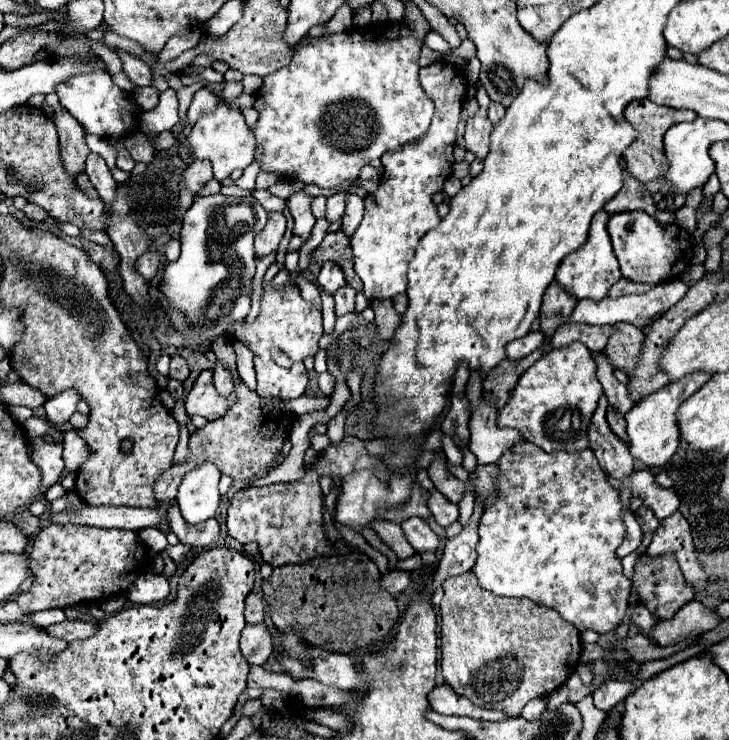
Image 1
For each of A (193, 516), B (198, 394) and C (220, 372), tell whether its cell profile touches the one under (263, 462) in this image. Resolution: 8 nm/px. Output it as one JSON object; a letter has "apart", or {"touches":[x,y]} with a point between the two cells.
{"A":{"touches":[193,468]},"B":{"touches":[225,412]},"C":{"touches":[233,384]}}

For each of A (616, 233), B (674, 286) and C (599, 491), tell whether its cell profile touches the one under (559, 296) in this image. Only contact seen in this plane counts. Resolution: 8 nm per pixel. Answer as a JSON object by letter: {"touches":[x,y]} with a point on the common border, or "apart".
{"A":"apart","B":{"touches":[572,311]},"C":"apart"}

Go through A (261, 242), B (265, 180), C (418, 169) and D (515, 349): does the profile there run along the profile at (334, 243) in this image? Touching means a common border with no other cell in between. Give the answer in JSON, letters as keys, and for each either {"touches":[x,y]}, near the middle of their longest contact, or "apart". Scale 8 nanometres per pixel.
{"A":"apart","B":"apart","C":{"touches":[353,266]},"D":"apart"}

